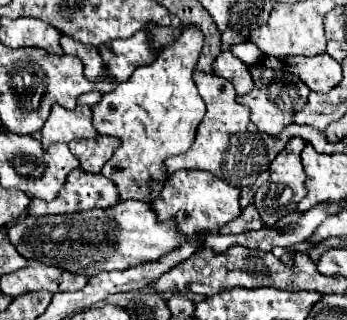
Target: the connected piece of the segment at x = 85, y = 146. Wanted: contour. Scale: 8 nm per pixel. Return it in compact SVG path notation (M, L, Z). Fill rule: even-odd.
M96 137L96 139L82 139L68 143L72 155L80 161L82 171L86 173L100 173L104 163L110 159L114 149L118 147L118 139L114 137Z

